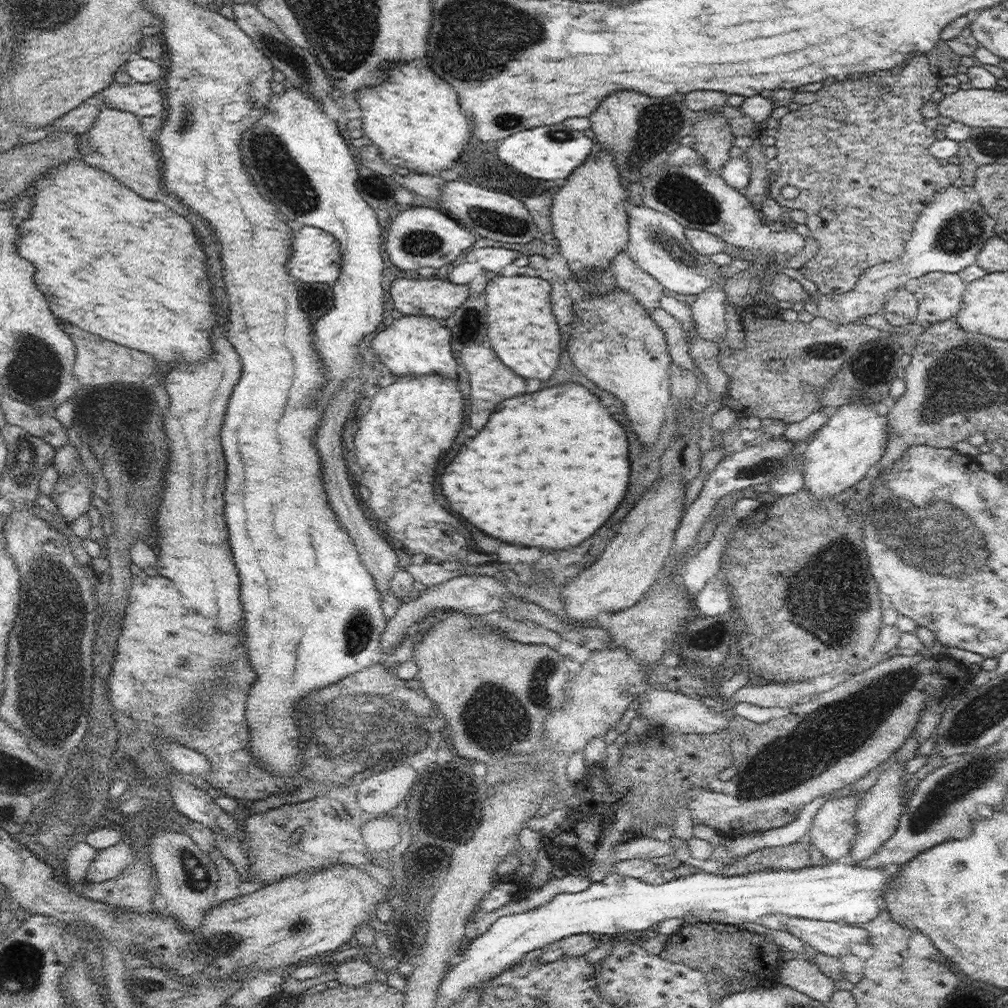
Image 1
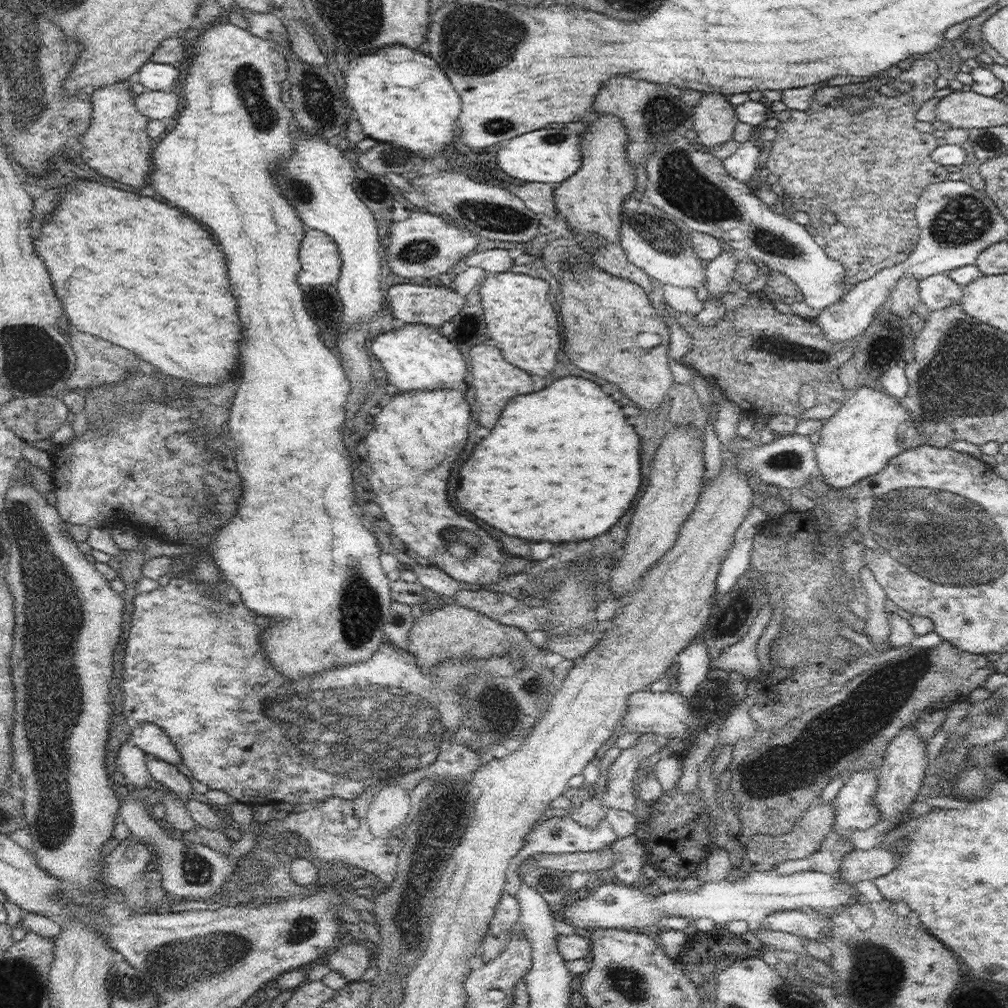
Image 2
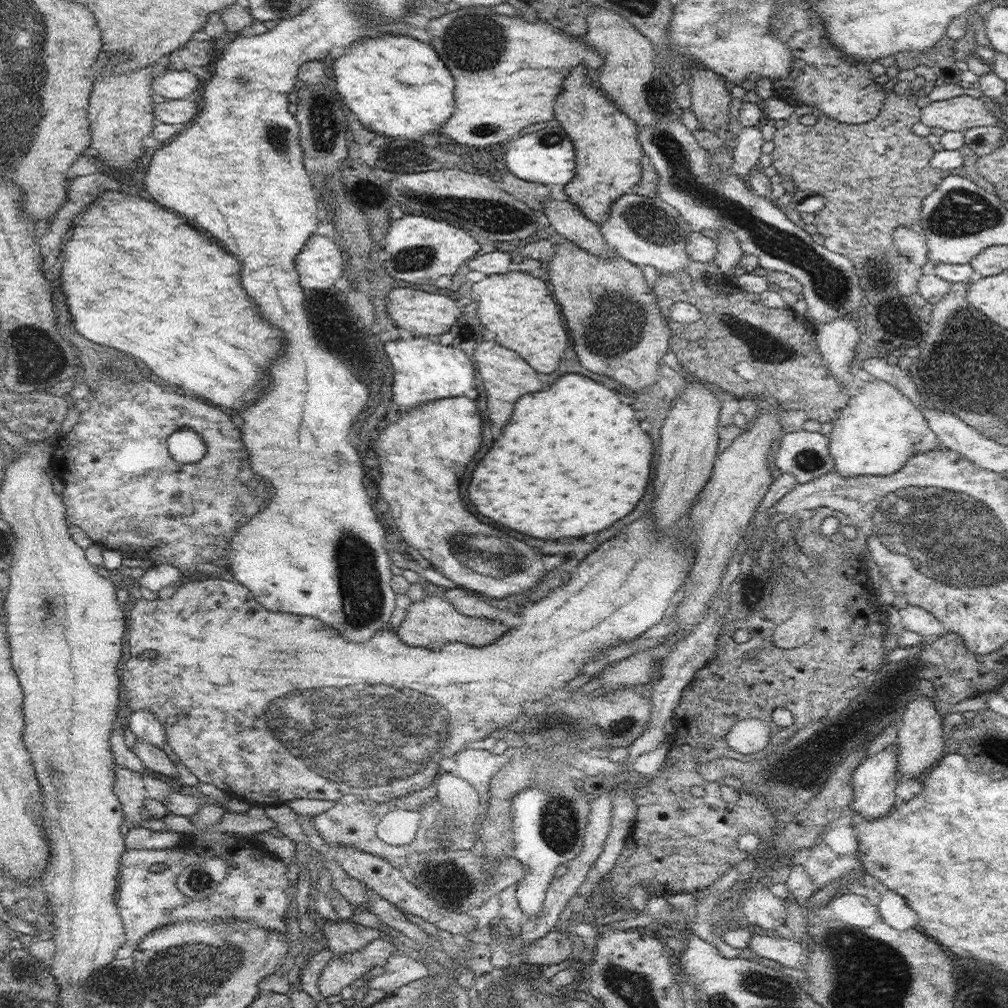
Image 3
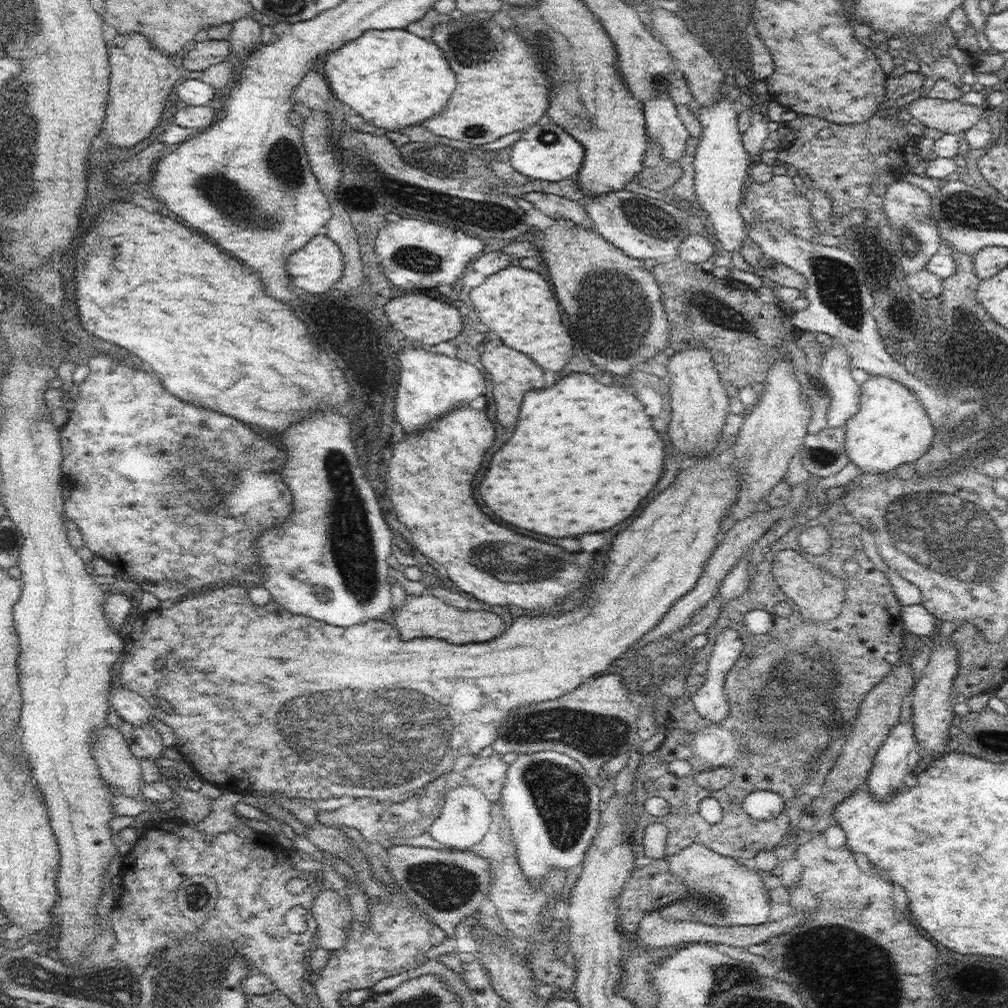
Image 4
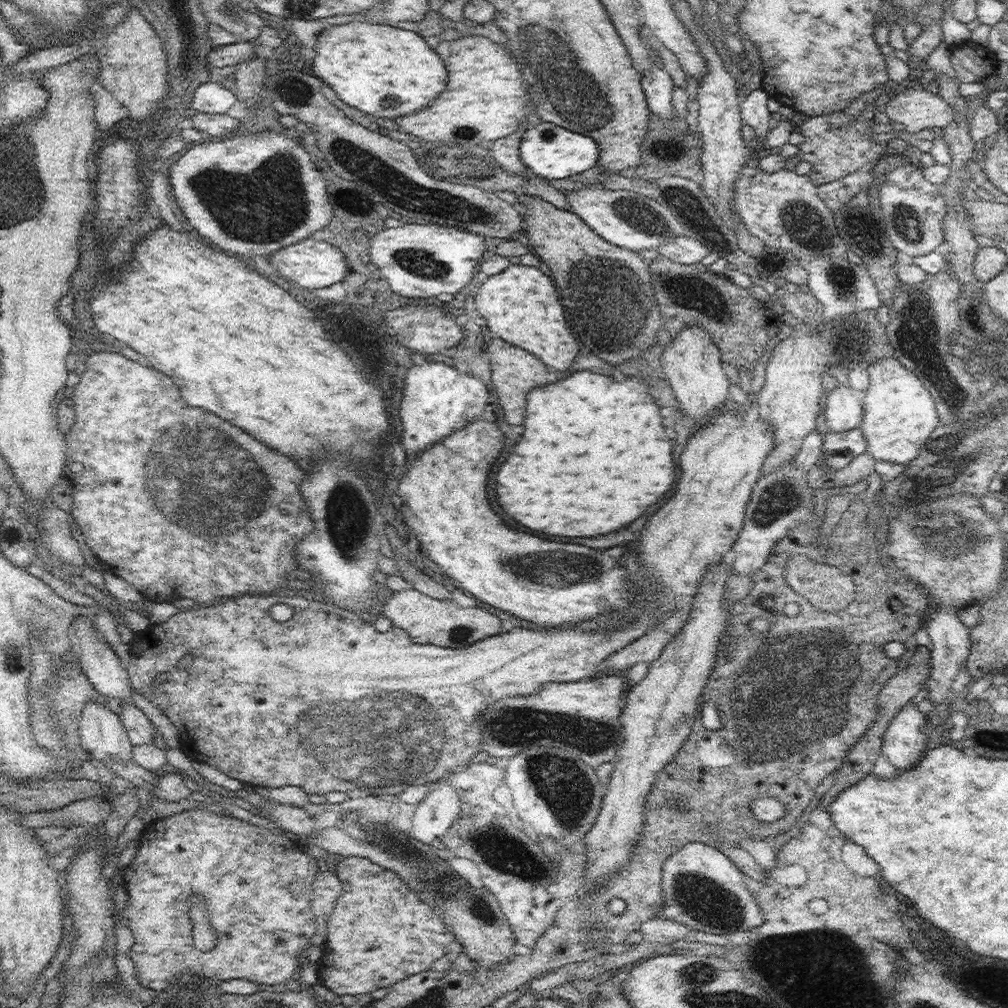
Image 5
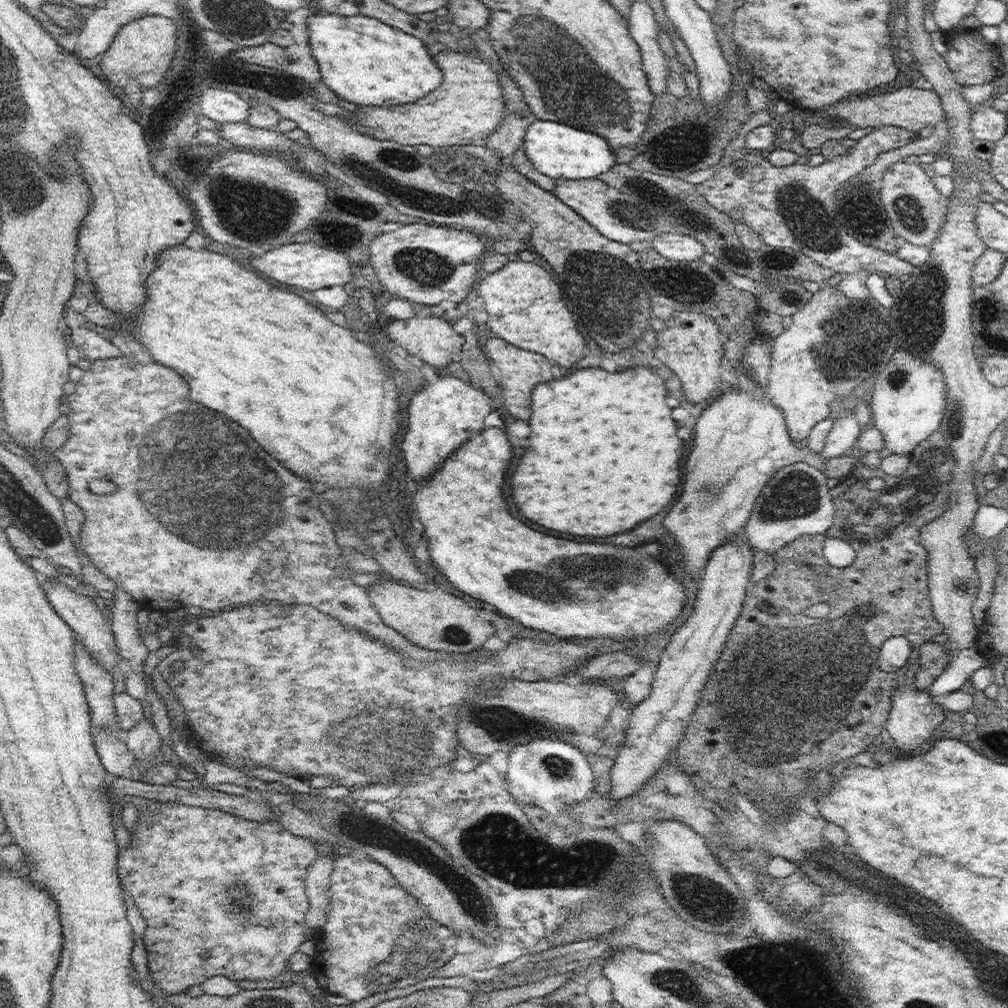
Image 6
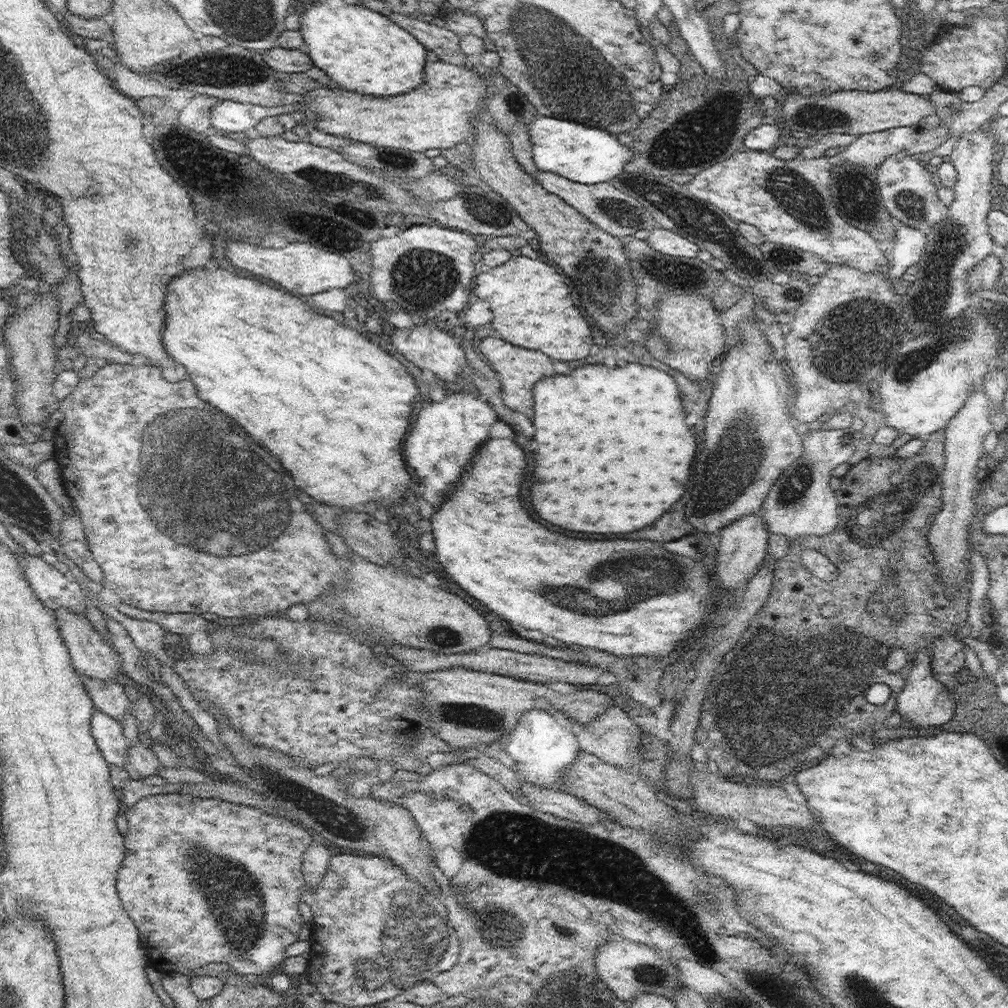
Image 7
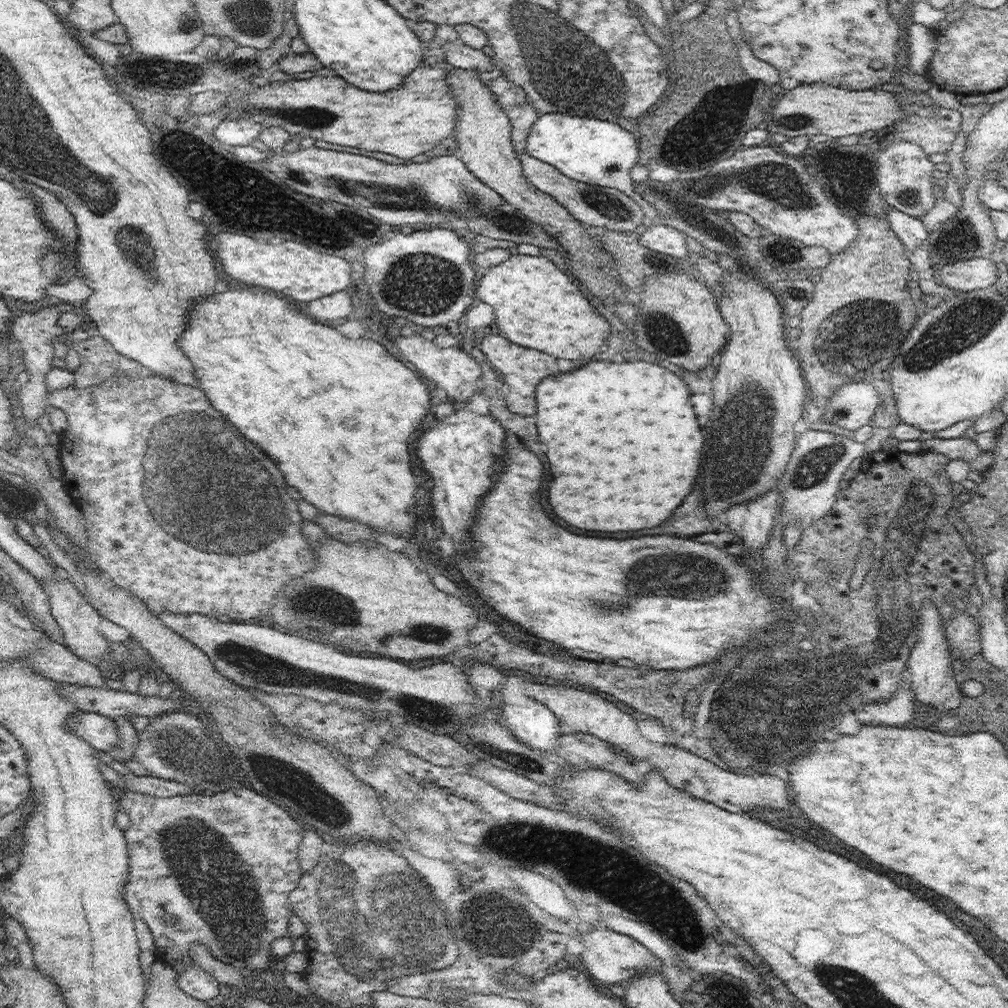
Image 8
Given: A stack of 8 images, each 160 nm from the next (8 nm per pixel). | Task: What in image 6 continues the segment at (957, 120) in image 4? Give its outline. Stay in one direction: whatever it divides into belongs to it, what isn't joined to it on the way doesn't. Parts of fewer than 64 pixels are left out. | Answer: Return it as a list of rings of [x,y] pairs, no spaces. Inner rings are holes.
[[[912,86],[902,87],[894,92],[870,95],[866,98],[850,95],[824,109],[809,109],[806,112],[802,110],[801,114],[806,125],[819,124],[825,125],[827,128],[846,125],[856,126],[856,128],[900,126],[915,133],[928,124],[936,126],[946,118],[941,98],[936,91],[917,89]]]

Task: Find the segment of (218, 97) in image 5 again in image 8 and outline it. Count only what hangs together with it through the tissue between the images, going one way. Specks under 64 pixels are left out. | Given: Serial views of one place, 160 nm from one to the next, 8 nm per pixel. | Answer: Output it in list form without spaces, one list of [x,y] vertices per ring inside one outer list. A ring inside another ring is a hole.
[[[225,118],[215,129],[214,136],[226,147],[250,145],[252,140],[258,139],[263,125],[249,118],[238,120]]]

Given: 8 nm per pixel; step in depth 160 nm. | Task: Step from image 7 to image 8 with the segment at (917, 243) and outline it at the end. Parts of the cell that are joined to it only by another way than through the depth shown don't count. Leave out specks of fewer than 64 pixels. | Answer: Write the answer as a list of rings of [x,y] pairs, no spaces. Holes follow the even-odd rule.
[[[888,206],[886,217],[898,240],[903,242],[907,254],[912,254],[914,250],[924,245],[930,230],[926,228],[921,219],[890,206]]]

